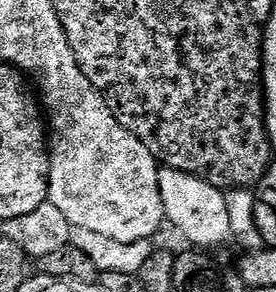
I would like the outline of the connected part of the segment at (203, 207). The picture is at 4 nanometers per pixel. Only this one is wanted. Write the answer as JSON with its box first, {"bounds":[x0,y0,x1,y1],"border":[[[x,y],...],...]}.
{"bounds":[158,165,230,249],"border":[[[162,165],[158,169],[160,181],[160,201],[166,214],[165,222],[170,223],[187,239],[187,244],[198,249],[218,247],[221,243],[229,244],[230,226],[228,225],[228,205],[225,194],[220,187],[214,187],[208,181],[192,173]]]}

